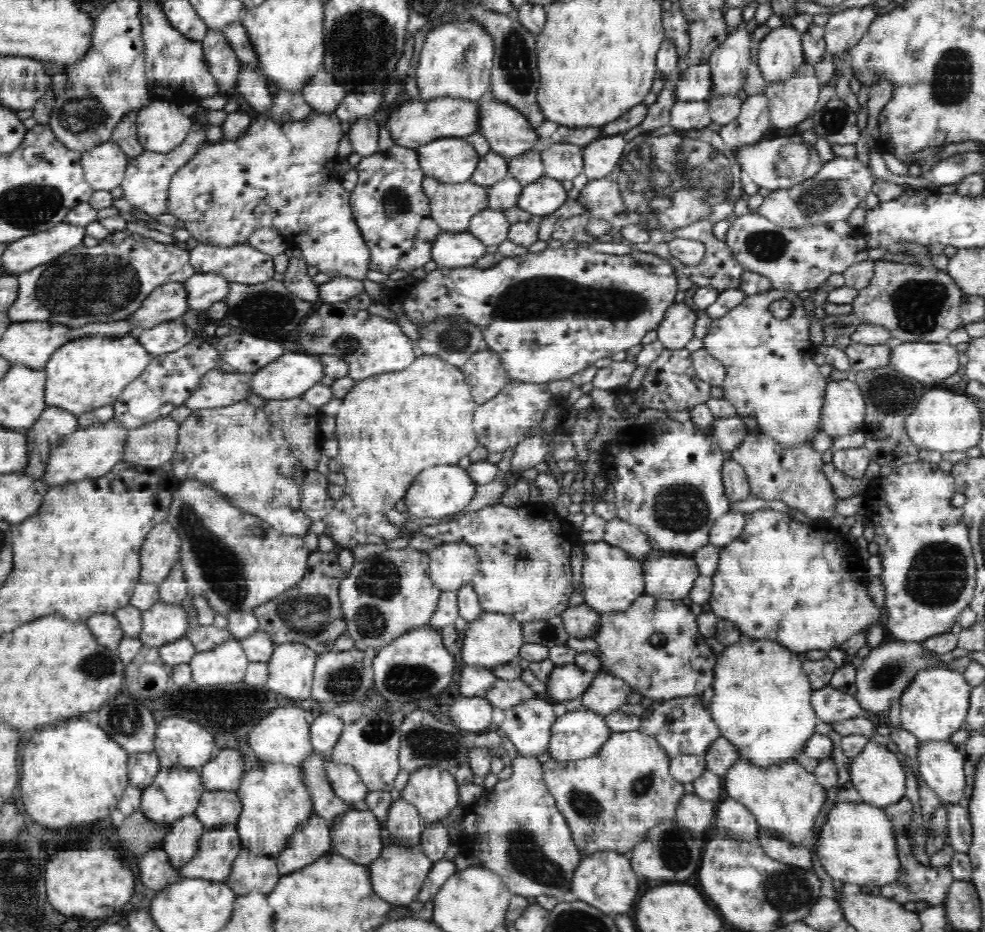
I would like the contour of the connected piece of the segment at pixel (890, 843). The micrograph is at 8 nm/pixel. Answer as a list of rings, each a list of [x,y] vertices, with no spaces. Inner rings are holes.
[[[836,803],[827,816],[827,820],[817,835],[816,854],[821,865],[832,879],[845,884],[867,886],[871,896],[880,897],[881,890],[895,884],[901,874],[900,858],[898,857],[898,835],[895,832],[891,815],[884,807],[862,803]]]

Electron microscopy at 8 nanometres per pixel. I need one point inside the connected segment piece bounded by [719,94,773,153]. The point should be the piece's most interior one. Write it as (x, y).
(748, 128)

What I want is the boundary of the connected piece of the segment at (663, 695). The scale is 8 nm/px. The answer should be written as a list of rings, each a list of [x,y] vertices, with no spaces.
[[[644,594],[626,612],[600,613],[600,628],[594,639],[600,650],[601,672],[626,680],[642,697],[665,701],[693,694],[702,695],[704,690],[714,684],[719,656],[705,647],[704,637],[699,631],[697,617],[682,601],[661,601]]]

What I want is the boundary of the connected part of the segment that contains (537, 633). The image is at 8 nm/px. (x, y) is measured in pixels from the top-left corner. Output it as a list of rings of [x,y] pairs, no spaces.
[[[562,615],[547,621],[526,622],[522,624],[522,628],[524,642],[539,644],[549,649],[567,646],[568,640],[570,640]]]

